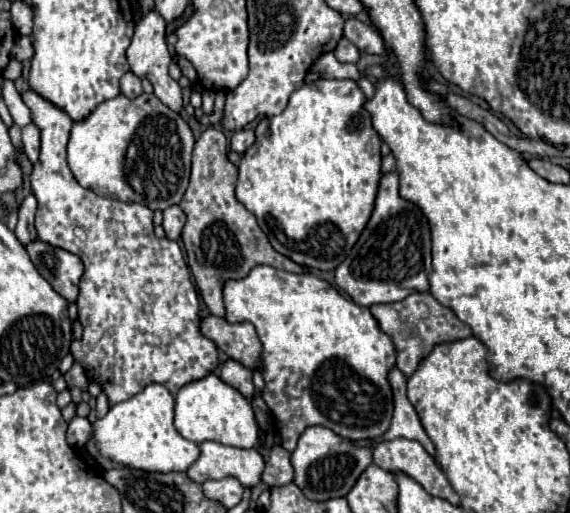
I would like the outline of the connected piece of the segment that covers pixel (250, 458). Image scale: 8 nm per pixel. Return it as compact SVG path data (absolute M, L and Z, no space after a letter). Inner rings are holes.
M202 442L200 456L186 470L192 482L204 484L206 480L220 480L226 476L238 478L246 488L254 488L260 482L264 470L264 458L256 448L244 450L224 446L218 442Z

